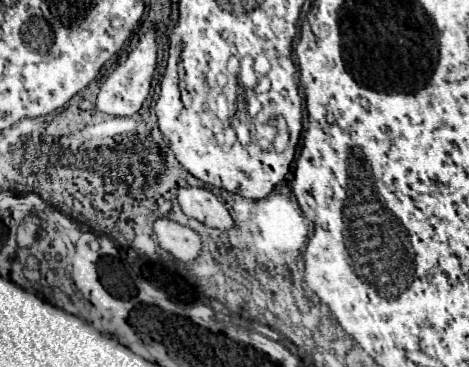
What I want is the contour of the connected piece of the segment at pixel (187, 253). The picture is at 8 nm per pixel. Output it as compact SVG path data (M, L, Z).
M160 218L154 224L154 234L160 242L160 246L170 252L176 260L180 262L192 262L198 258L202 244L200 244L200 236L188 228L182 226L178 222L172 222L168 218Z

